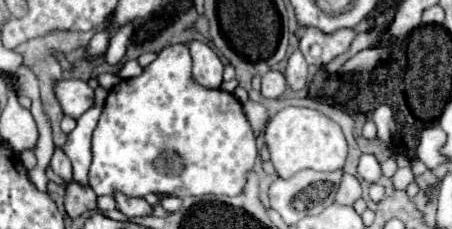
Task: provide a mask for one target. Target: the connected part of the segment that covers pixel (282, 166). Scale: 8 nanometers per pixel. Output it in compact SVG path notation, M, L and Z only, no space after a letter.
M288 106L280 110L268 122L264 140L270 150L270 160L280 178L292 178L296 172L304 168L332 172L342 168L346 160L346 140L340 126L334 120L326 118L324 114L308 108Z

